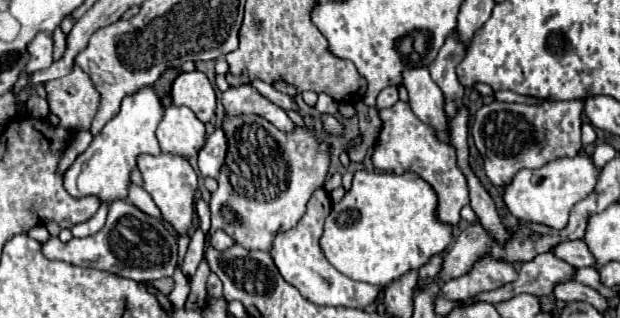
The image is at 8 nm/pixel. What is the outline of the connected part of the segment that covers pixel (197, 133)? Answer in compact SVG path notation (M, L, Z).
M168 106L156 130L162 152L178 154L184 158L198 156L198 150L204 144L204 136L204 124L196 120L194 112L186 106Z

